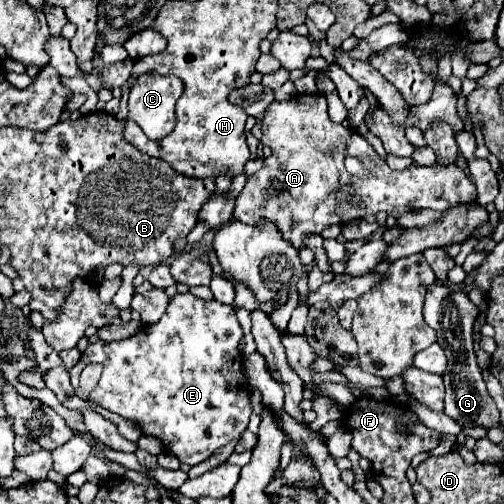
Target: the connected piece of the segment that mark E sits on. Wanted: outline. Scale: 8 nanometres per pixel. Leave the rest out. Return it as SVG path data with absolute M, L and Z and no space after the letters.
M177 293L169 301L165 315L157 323L137 331L123 341L107 343L97 339L95 343L89 343L83 359L69 371L71 385L77 389L77 375L89 361L103 365L97 387L89 395L85 395L85 399L137 423L145 435L157 437L165 445L165 449L171 451L181 463L193 467L205 461L215 449L223 447L225 443L239 441L243 431L247 429L251 417L251 401L249 383L243 373L239 351L241 337L243 329L231 305L223 305L219 301L203 301L193 297L191 293Z

